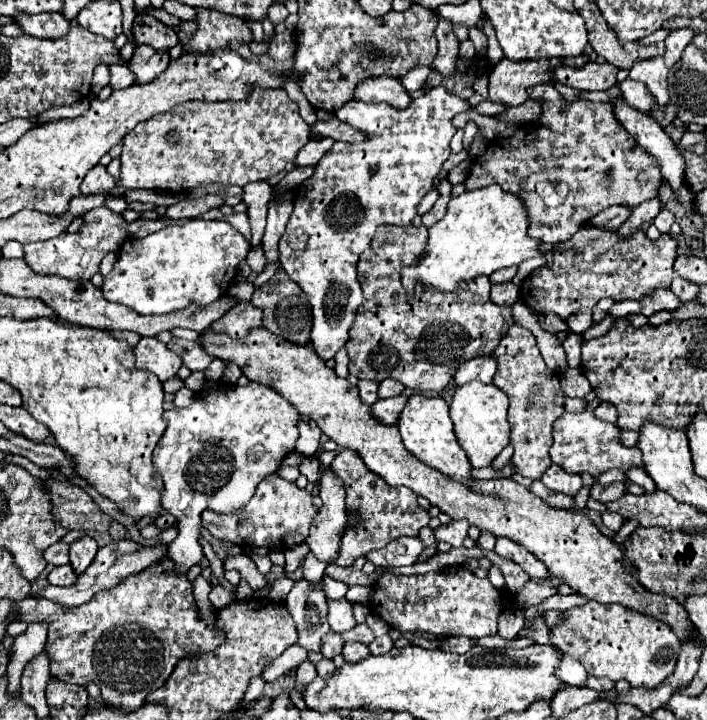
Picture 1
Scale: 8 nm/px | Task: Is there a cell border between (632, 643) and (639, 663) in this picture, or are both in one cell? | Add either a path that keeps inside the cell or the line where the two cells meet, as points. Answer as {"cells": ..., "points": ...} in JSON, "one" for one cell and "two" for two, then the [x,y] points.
{"cells":"one","points":[[639,653]]}

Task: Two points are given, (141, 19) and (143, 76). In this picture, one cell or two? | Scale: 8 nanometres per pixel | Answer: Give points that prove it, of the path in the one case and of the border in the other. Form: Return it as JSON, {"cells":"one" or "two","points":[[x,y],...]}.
{"cells":"two","points":[[137,45],[150,45],[152,48],[158,50],[169,49]]}

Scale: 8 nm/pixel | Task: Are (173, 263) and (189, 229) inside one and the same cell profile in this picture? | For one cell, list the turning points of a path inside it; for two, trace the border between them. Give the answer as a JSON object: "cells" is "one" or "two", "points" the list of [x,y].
{"cells":"one","points":[[188,250]]}

